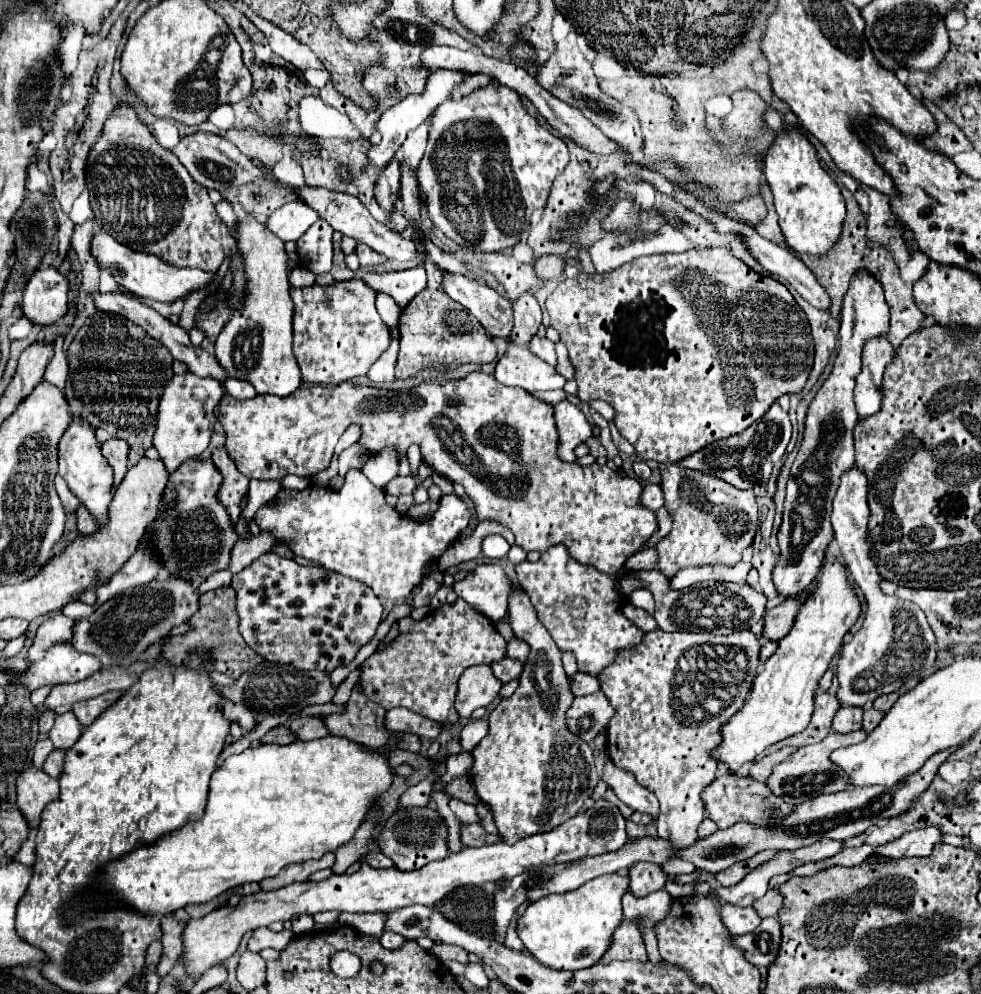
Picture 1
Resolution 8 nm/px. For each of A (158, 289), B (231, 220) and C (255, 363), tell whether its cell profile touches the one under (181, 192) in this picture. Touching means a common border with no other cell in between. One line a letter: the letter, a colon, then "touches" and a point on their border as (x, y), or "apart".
A: touches (155, 255)
B: touches (224, 223)
C: touches (237, 245)

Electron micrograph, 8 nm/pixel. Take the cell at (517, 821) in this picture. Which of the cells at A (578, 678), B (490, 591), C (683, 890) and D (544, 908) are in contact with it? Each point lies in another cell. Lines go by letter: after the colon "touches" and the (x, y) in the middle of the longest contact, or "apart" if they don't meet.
A: touches (570, 688)
B: touches (508, 600)
C: apart
D: apart

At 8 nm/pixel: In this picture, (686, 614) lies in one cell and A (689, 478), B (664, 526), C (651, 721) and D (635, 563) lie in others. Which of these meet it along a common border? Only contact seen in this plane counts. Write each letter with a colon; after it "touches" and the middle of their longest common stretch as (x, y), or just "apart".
A: touches (662, 573)
B: apart
C: touches (702, 631)
D: touches (639, 570)

